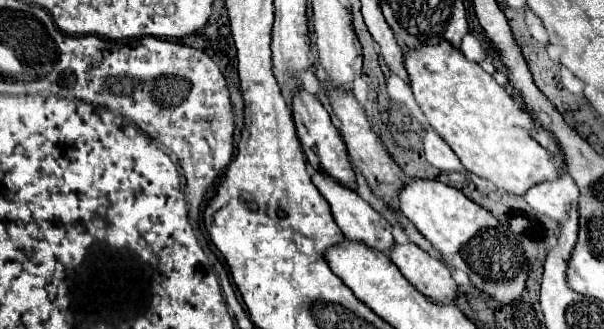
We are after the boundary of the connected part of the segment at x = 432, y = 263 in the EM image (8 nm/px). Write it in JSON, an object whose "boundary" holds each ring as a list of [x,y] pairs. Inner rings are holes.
{"boundary":[[[395,243],[389,251],[389,259],[399,267],[409,283],[433,301],[453,301],[457,297],[457,283],[453,281],[447,265],[415,243]]]}

